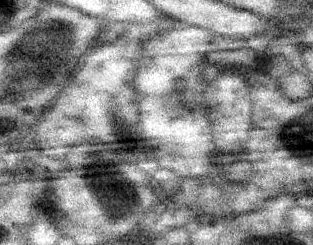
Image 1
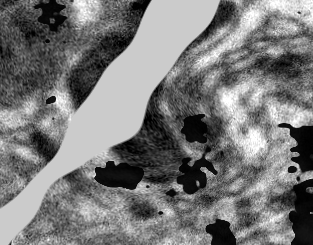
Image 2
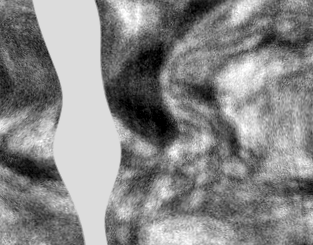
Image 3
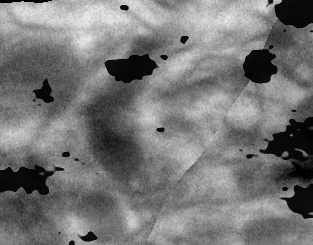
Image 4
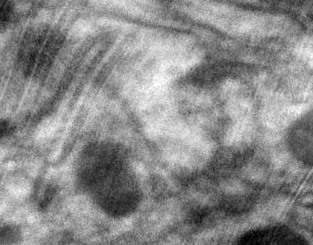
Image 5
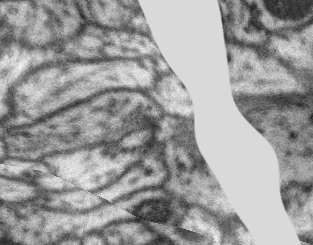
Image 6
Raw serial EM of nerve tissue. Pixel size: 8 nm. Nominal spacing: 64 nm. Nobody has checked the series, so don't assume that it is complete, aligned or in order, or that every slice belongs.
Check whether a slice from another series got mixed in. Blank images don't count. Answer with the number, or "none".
6

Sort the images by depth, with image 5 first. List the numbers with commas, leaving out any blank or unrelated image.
5, 1, 4, 2, 3

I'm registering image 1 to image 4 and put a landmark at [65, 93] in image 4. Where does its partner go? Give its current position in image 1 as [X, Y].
[73, 74]

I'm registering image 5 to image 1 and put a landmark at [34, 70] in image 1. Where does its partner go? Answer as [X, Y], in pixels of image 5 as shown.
[33, 70]

